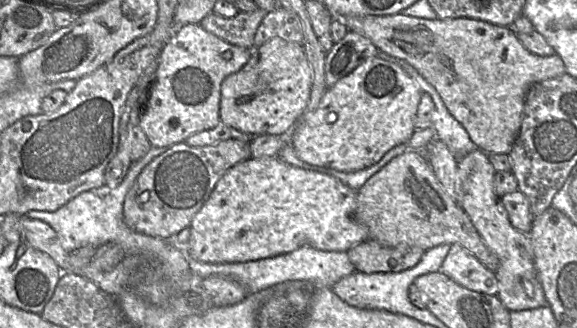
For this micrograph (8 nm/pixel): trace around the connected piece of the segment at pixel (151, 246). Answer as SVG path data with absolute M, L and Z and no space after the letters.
M151 147L144 157L132 162L125 178L116 188L102 186L98 189L85 191L56 211L32 210L26 216L47 223L57 233L63 248L68 252L87 245L99 247L106 243L114 243L122 247L125 256L157 257L161 253L161 247L163 247L163 240L165 239L131 229L124 221L123 205L127 192L131 189L141 171L166 150L166 147Z

